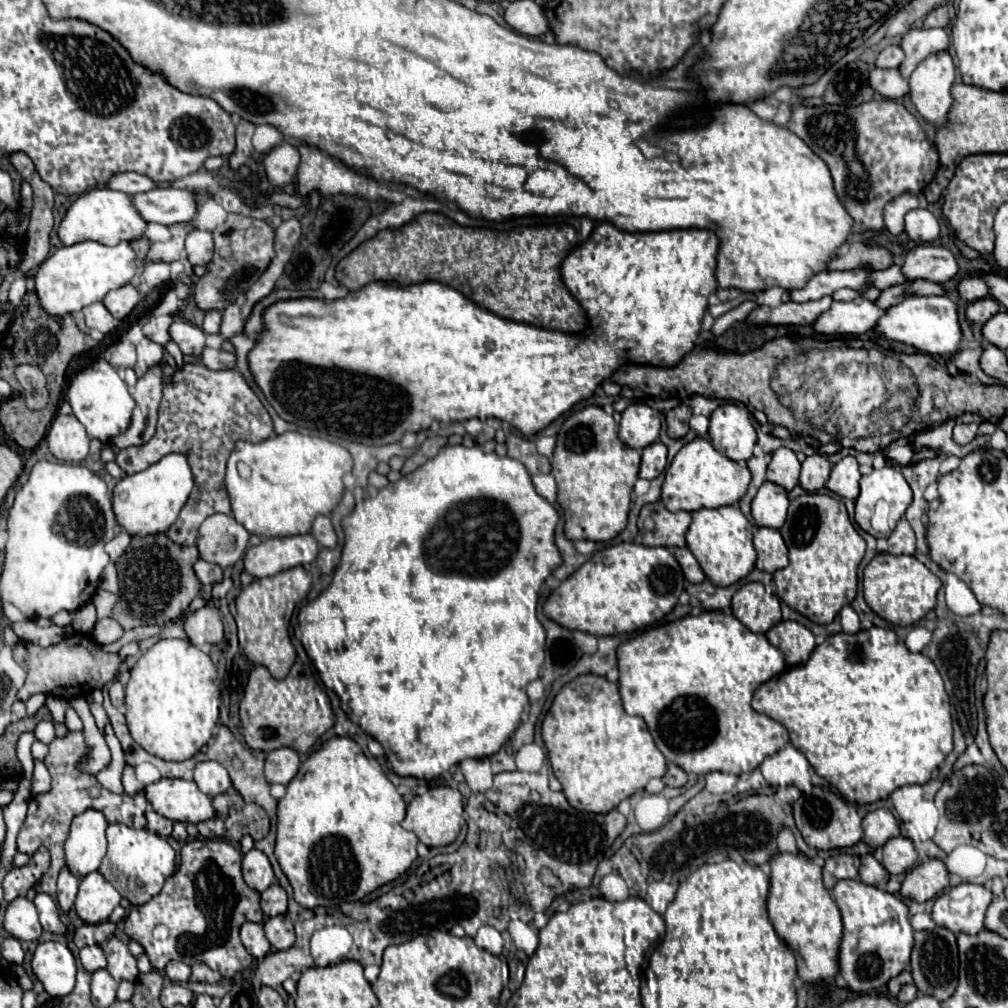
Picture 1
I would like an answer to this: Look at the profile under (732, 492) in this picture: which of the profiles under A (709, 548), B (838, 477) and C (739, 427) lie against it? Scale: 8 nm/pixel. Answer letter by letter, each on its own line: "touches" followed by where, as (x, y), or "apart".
A: touches (714, 507)
B: apart
C: touches (724, 454)

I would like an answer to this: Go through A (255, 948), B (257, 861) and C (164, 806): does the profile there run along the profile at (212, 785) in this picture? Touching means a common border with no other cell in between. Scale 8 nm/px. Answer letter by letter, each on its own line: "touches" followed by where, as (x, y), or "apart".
A: apart
B: apart
C: touches (199, 788)

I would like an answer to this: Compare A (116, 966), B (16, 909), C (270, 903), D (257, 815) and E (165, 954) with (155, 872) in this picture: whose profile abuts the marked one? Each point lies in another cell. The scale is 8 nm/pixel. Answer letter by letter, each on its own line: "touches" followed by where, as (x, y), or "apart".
A: apart
B: apart
C: apart
D: apart
E: touches (160, 890)

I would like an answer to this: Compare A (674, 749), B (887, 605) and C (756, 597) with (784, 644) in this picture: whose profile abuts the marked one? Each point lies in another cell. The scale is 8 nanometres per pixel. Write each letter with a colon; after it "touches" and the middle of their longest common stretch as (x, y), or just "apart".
A: touches (777, 648)
B: apart
C: touches (773, 625)

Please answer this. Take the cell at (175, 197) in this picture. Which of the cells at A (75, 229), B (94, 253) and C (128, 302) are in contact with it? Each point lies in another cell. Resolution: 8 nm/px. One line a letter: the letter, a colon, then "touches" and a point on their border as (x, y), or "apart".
A: touches (137, 211)
B: apart
C: apart

